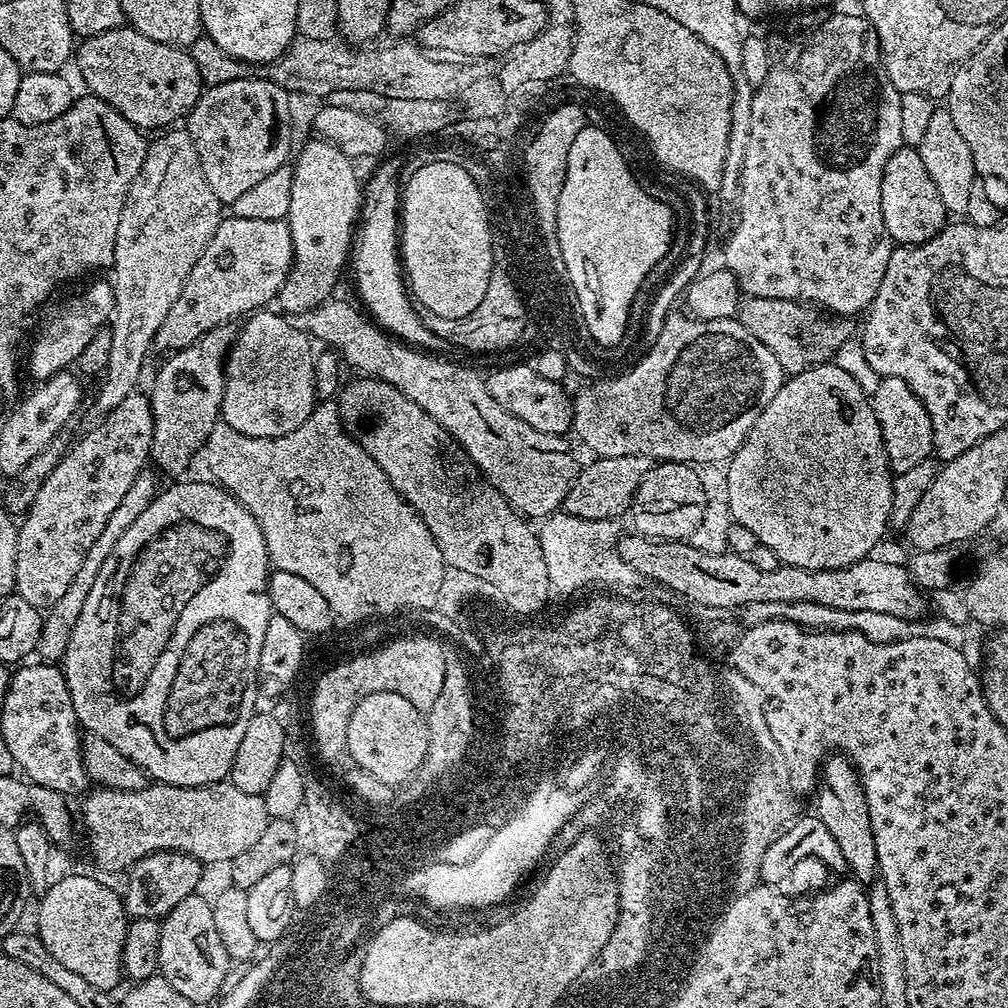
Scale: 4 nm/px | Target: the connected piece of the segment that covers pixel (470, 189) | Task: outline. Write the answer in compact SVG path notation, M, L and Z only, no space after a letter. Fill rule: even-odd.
M456 163L424 168L408 188L408 268L412 268L412 280L416 280L416 288L404 288L404 300L410 308L442 318L462 318L482 302L491 279L490 230L482 211L483 198L471 174Z

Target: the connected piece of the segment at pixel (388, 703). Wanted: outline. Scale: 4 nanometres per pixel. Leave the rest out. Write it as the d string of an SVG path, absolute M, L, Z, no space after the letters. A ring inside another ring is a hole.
M379 692L358 702L350 718L347 755L361 773L384 784L403 786L419 771L427 756L429 729L425 713L415 708L402 694Z

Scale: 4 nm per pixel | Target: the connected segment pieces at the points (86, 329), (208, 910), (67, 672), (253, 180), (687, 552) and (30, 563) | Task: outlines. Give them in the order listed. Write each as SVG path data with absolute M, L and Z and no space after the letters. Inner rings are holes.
M107 279L96 280L81 296L76 296L65 308L60 308L44 324L40 337L32 344L32 357L26 364L32 367L37 381L43 382L56 372L75 365L86 344L95 336L97 329L105 327L112 315L112 285Z
M200 894L182 898L182 902L163 917L160 929L160 972L164 979L182 994L182 998L190 998L193 1006L208 1004L213 999L212 1004L225 991L230 961L226 946L222 946L222 934L218 934L218 926L214 926L211 903L207 899L204 901Z
M183 480L172 482L165 492L164 489L157 491L150 506L146 506L146 510L138 514L134 526L130 526L130 530L122 534L118 546L114 546L114 554L110 554L110 558L106 558L106 562L102 564L102 570L98 570L94 587L86 596L86 603L78 614L78 626L74 628L74 634L70 638L70 646L62 661L62 671L81 729L106 738L110 746L122 750L122 754L126 754L130 762L147 772L153 781L193 788L219 784L229 779L234 754L238 754L238 745L246 734L246 726L250 726L250 718L258 711L256 690L260 679L262 638L266 638L266 626L274 611L268 593L268 547L254 514L250 514L250 510L242 506L240 500L215 482L207 484L204 480Z
M241 78L213 84L201 91L198 102L186 117L186 129L198 152L206 181L222 205L231 206L239 196L246 194L246 190L252 189L257 182L262 182L266 174L274 174L274 170L289 163L294 147L292 148L292 108L288 105L288 100L289 92L267 78Z
M639 534L625 535L622 555L641 576L648 576L666 584L672 591L694 600L698 606L723 610L737 610L747 603L765 601L776 604L803 605L805 599L818 597L826 588L826 577L818 570L805 570L782 566L773 572L758 570L752 559L738 556L731 551L722 554L706 554L690 542L679 540L650 540Z
M137 390L131 392L126 398L122 398L122 402L118 402L118 406L114 406L114 410L110 410L110 414L105 416L95 426L89 427L69 448L68 453L62 458L62 462L58 462L58 466L54 466L54 470L50 474L50 478L46 478L46 482L42 482L42 490L38 490L38 498L34 498L34 502L30 506L30 510L24 513L19 521L18 527L18 558L16 559L16 587L15 595L26 598L26 602L30 602L35 608L47 610L52 607L54 602L58 602L58 598L62 598L70 582L74 582L74 574L78 574L78 566L82 566L82 558L86 558L86 550L90 550L90 546L94 546L94 538L98 538L98 534L102 534L102 530L106 527L106 522L110 522L110 514L114 514L114 510L118 507L118 502L122 502L122 498L126 498L126 490L130 490L130 486L134 486L134 478L138 478L140 472L145 471L146 465L149 463L152 454L152 439L154 438L154 418L152 417L152 402L147 395L142 394L143 391Z

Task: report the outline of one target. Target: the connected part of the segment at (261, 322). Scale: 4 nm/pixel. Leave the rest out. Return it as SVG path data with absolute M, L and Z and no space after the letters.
M257 310L243 321L244 329L239 329L226 361L224 401L220 407L223 423L254 438L278 438L290 434L290 430L298 430L318 403L315 396L316 362L309 333L303 327L295 328L287 315L268 311L272 310Z

